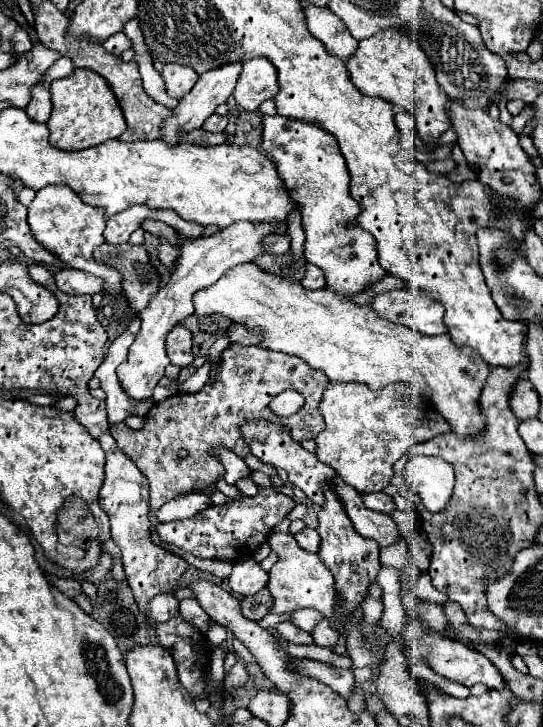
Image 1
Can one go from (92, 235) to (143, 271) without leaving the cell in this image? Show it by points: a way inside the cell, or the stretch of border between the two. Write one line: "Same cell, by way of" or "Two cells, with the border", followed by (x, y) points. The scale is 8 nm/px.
Two cells, with the border (105, 243), (94, 251), (93, 257), (96, 261), (114, 268), (121, 274), (122, 296)

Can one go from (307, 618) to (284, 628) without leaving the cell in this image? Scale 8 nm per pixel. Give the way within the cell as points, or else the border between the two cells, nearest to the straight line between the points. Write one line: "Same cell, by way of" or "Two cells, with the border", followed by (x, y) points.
Two cells, with the border (291, 621), (293, 621), (293, 624), (297, 625), (297, 628), (301, 628), (301, 630), (304, 630), (305, 632), (312, 633)

